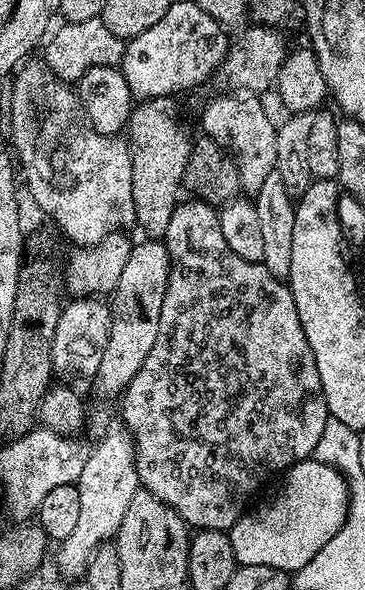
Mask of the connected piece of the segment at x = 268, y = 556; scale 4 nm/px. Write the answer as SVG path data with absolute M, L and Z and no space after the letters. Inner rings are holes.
M310 457L284 472L284 479L281 492L266 507L254 515L242 515L228 531L240 566L271 565L271 569L296 573L343 529L349 512L349 486L334 467Z

